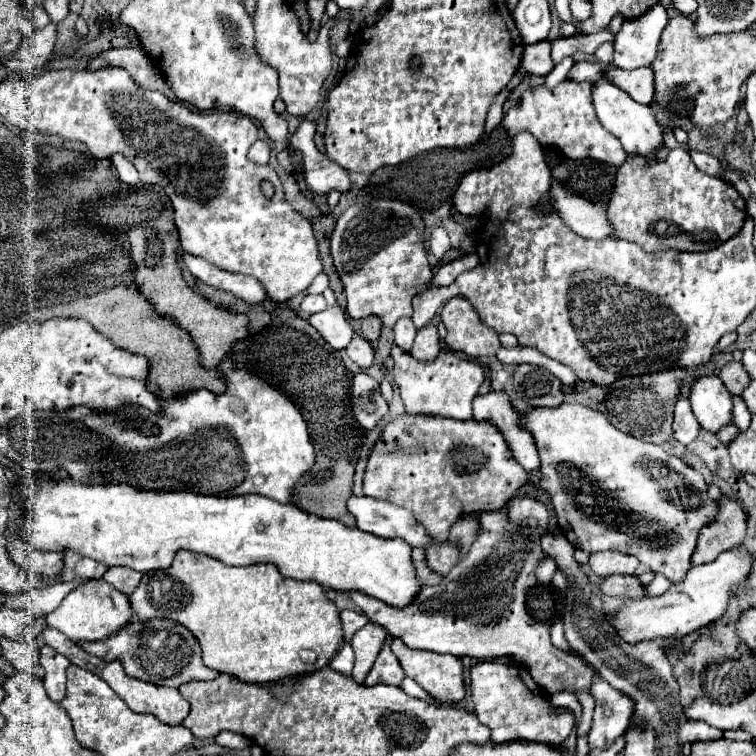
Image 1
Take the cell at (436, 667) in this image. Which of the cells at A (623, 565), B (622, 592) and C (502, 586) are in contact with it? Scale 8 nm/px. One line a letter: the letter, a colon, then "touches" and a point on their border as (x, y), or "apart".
A: apart
B: apart
C: touches (423, 649)

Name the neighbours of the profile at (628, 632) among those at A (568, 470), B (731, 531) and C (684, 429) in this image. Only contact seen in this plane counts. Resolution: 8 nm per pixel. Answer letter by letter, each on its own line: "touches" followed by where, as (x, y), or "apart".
A: touches (683, 576)
B: touches (717, 556)
C: apart

